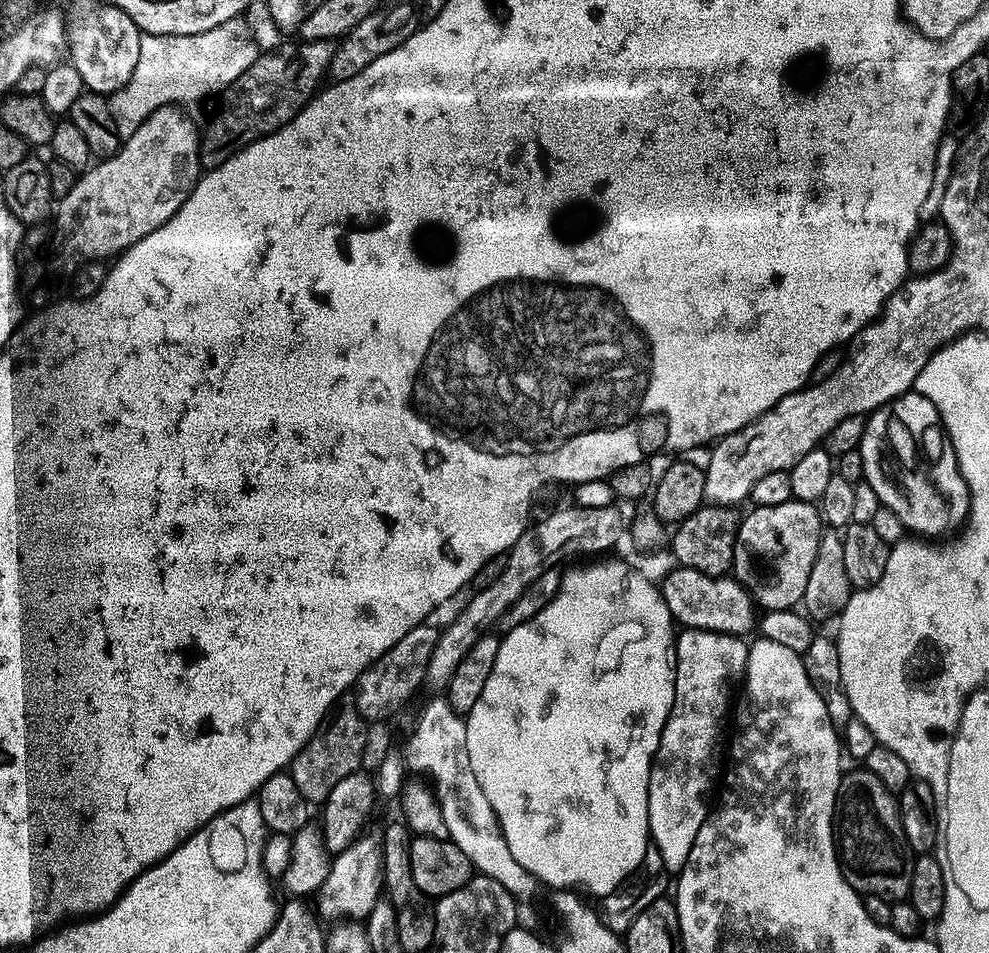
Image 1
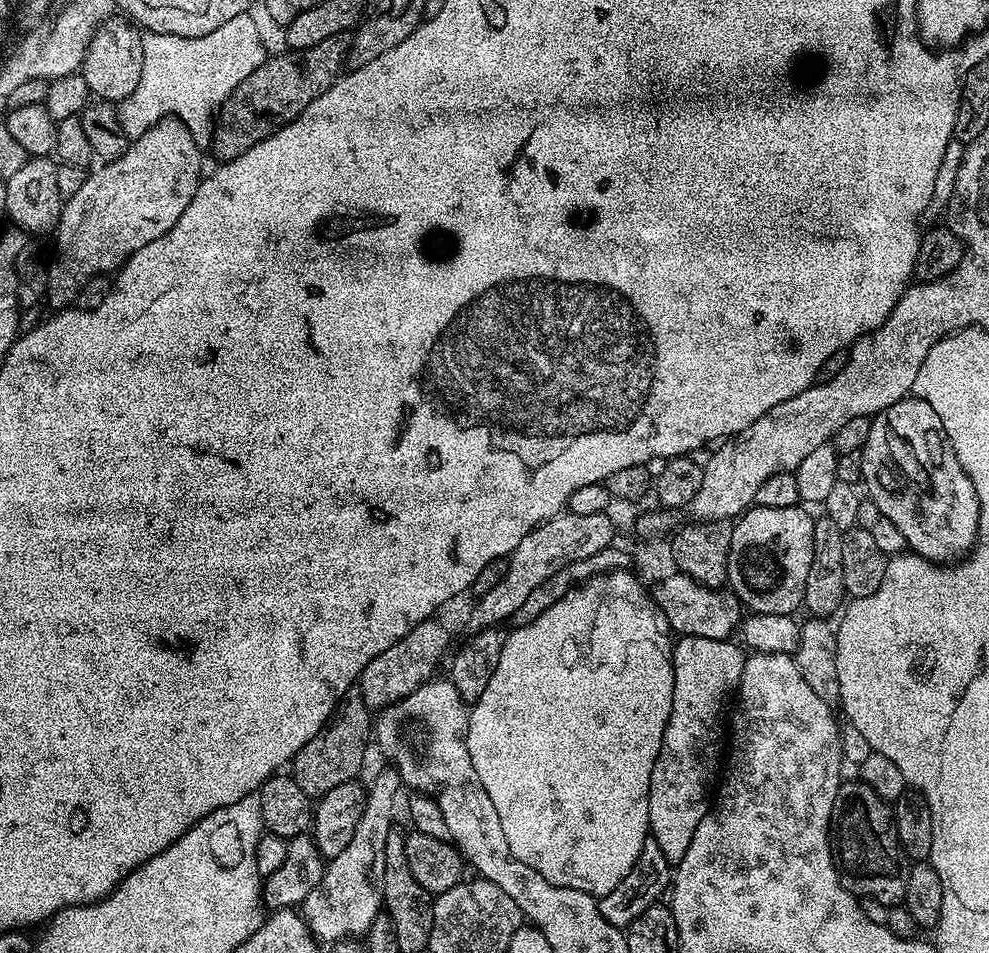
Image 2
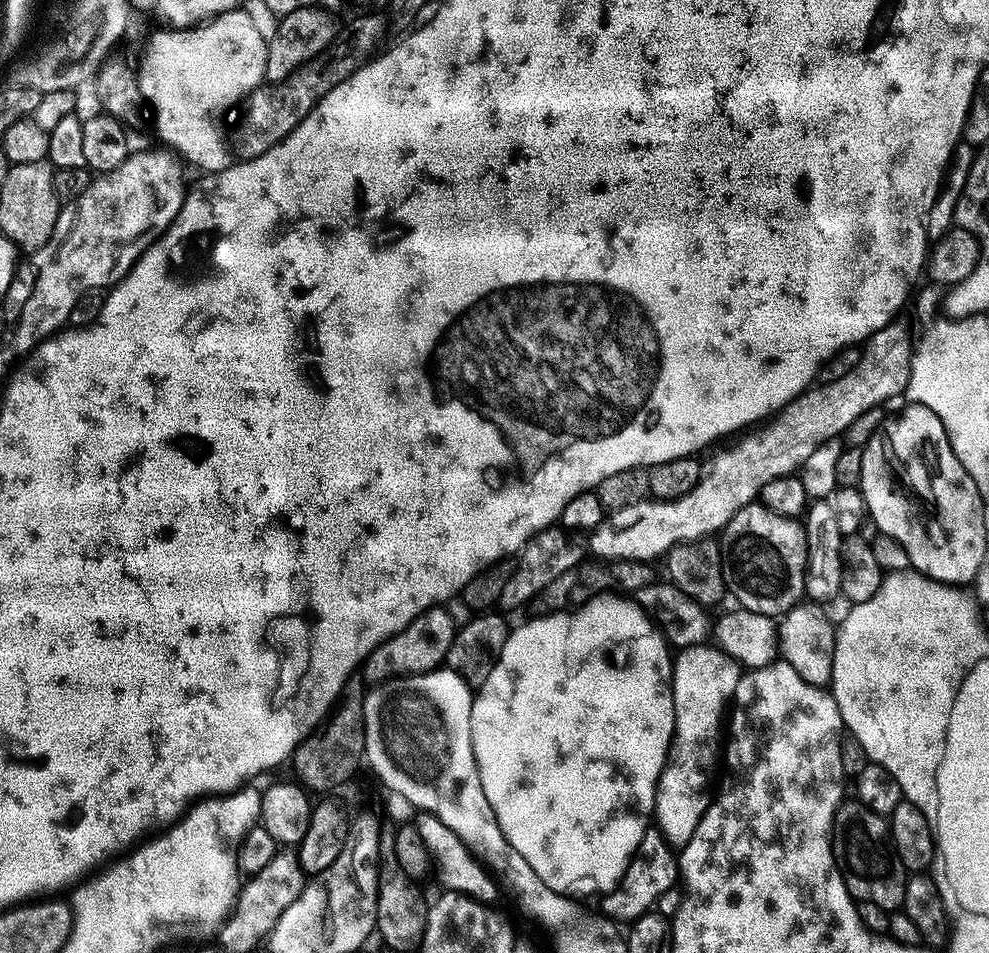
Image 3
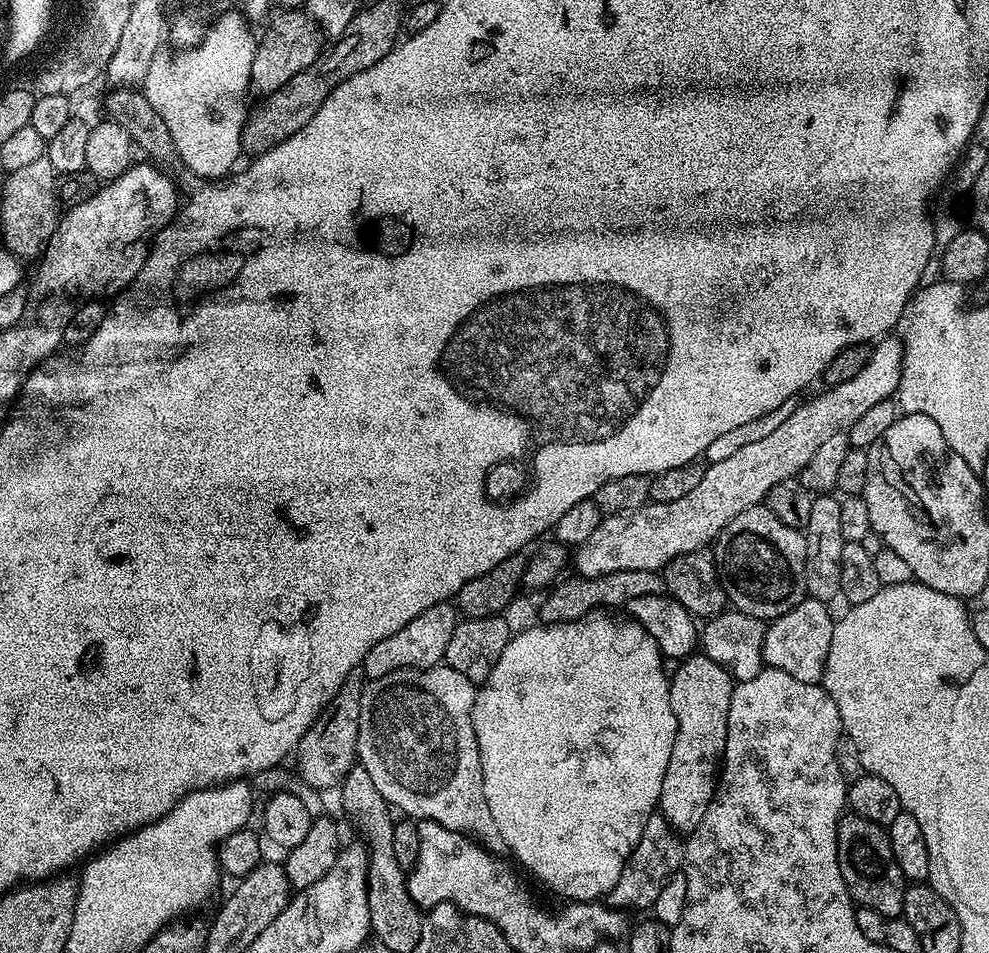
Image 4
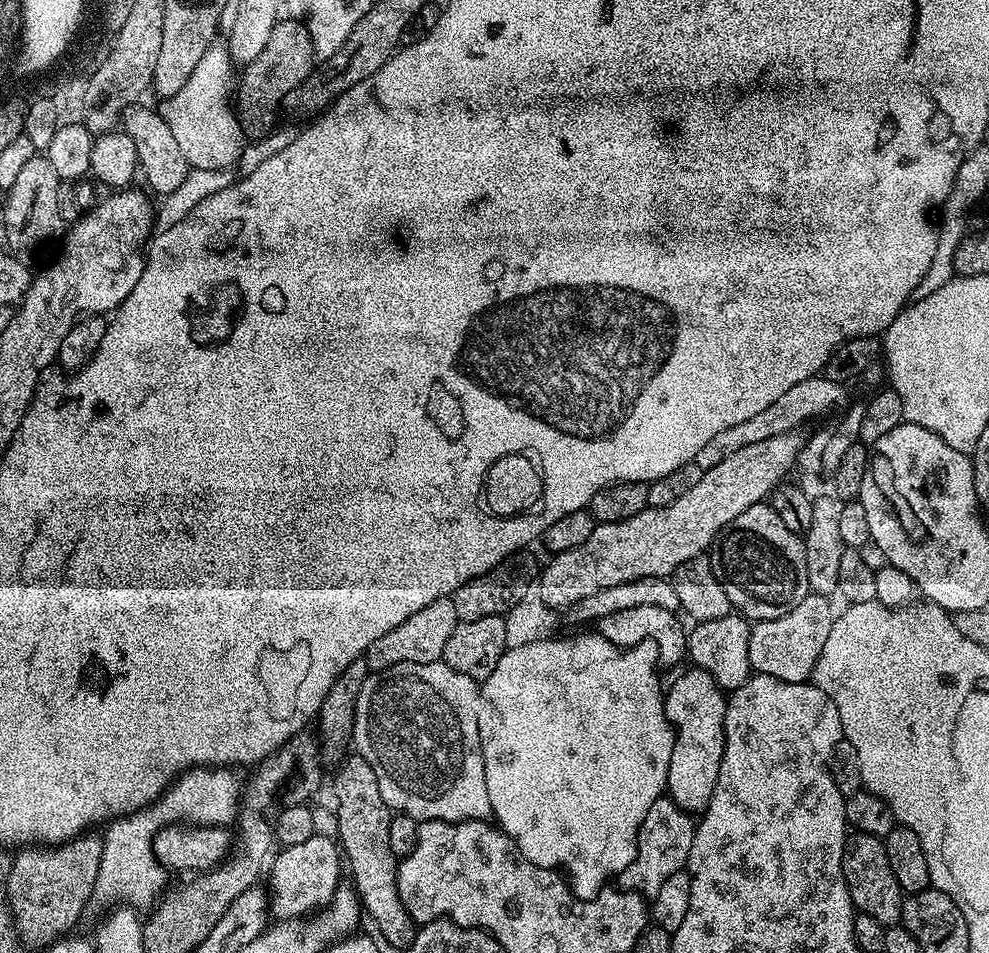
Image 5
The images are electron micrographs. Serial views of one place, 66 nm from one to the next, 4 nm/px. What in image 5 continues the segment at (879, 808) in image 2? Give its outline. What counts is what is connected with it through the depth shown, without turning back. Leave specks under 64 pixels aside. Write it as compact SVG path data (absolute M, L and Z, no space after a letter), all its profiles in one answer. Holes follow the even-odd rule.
M856 832L847 837L844 845L844 881L856 912L870 914L870 918L885 926L900 924L906 893L898 886L894 870L890 870L890 858L886 858L886 846L881 837L865 832Z

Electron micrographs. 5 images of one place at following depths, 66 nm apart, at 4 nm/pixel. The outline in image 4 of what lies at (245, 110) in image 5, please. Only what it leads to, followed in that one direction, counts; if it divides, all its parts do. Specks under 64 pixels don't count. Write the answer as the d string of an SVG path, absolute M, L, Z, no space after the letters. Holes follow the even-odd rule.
M307 11L280 12L276 17L271 17L272 25L260 36L256 49L256 58L253 61L251 91L257 92L257 97L269 96L274 90L286 86L298 70L306 70L321 55L320 40L322 41L322 29Z

